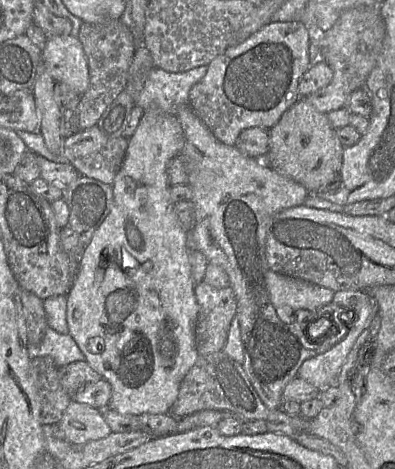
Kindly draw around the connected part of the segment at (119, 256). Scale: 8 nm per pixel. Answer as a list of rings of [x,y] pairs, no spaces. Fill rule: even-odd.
[[[150,107],[145,112],[136,131],[129,139],[124,161],[116,176],[115,182],[112,184],[114,205],[110,213],[93,234],[88,246],[84,249],[79,263],[77,277],[67,294],[67,324],[69,334],[74,338],[80,350],[85,355],[85,361],[111,385],[112,394],[107,408],[111,408],[121,414],[136,416],[144,413],[167,414],[177,399],[183,378],[194,366],[199,357],[195,342],[195,328],[199,315],[199,306],[195,296],[195,284],[189,259],[191,247],[189,244],[188,230],[182,226],[174,209],[174,201],[170,195],[171,184],[167,173],[170,160],[179,155],[184,147],[184,143],[183,128],[173,112],[163,112],[153,107]],[[128,222],[132,222],[142,234],[143,246],[140,249],[132,247],[127,239],[126,225]]]

